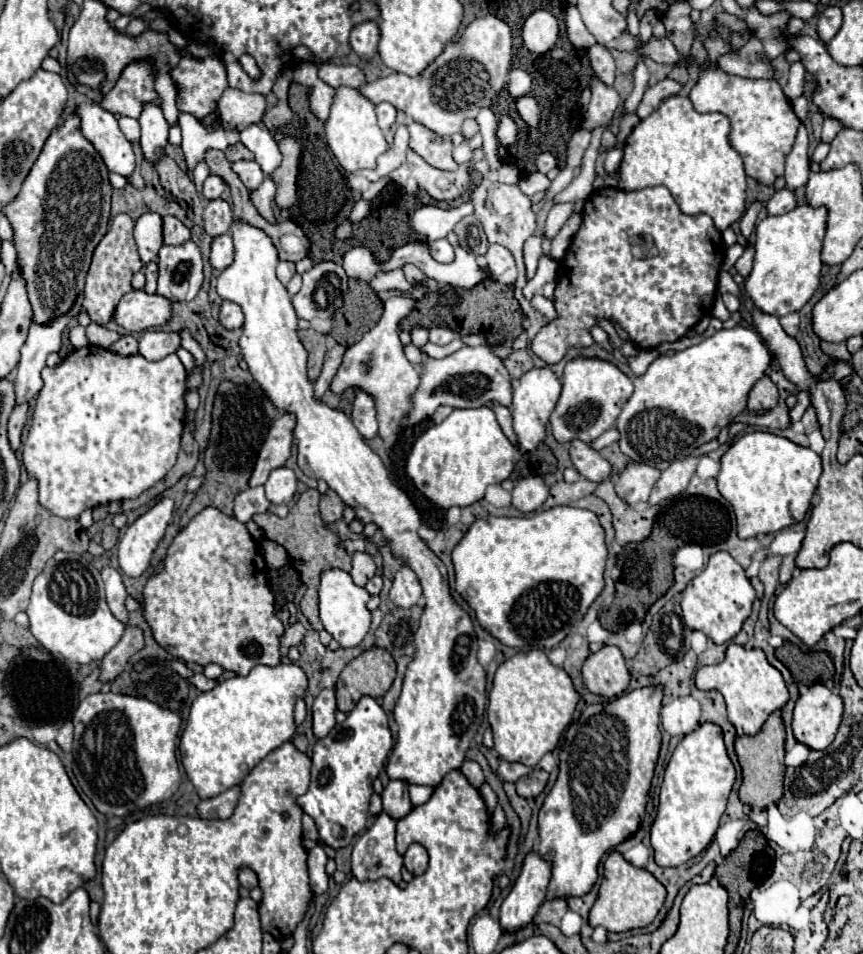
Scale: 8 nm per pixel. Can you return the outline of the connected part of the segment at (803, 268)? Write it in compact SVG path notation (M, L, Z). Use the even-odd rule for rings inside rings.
M799 205L783 215L765 217L755 229L753 271L745 279L751 301L769 315L781 317L799 311L815 293L821 277L821 247L827 231L827 207Z

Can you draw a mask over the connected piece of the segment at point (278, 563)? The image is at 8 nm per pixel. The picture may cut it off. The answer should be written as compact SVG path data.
M263 539L261 545L259 545L259 549L261 549L261 555L263 555L266 566L270 570L279 569L279 567L283 567L289 561L287 551L279 543L273 543L273 541Z

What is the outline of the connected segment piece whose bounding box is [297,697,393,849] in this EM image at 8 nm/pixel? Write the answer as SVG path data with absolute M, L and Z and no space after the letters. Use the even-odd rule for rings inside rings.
M363 697L341 725L335 725L327 737L315 743L311 785L309 791L297 799L297 805L315 821L321 843L331 849L341 849L365 829L373 781L381 773L391 749L393 735L387 725L387 715L371 697Z

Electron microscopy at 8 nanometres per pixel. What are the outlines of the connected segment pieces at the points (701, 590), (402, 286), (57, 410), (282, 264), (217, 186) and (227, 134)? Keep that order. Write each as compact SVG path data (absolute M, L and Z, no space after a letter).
M717 551L709 557L707 567L697 577L693 577L683 591L683 621L689 629L703 631L715 643L727 643L741 631L743 621L751 615L753 601L755 589L747 579L743 567L727 551Z
M398 268L388 273L377 273L370 287L373 287L380 297L385 297L393 289L407 291L411 289L412 284L406 280L402 268Z
M87 345L67 355L61 365L45 367L41 377L45 385L33 411L31 435L23 445L23 463L27 473L39 481L39 503L57 517L77 519L85 509L135 499L175 465L185 423L187 389L187 371L175 353L159 361L147 361L143 355L123 357Z
M279 261L279 281L283 285L287 285L293 275L295 275L295 263L291 263L291 261Z
M209 175L209 177L205 179L205 183L203 183L203 199L205 199L205 201L219 199L221 193L223 193L223 189L225 189L223 179L219 179L219 177L215 177L215 175Z
M179 113L179 127L183 131L181 149L189 171L193 171L205 159L205 153L209 149L225 149L231 143L239 141L237 131L227 131L227 129L209 131L201 125L199 119L191 117L189 113Z

